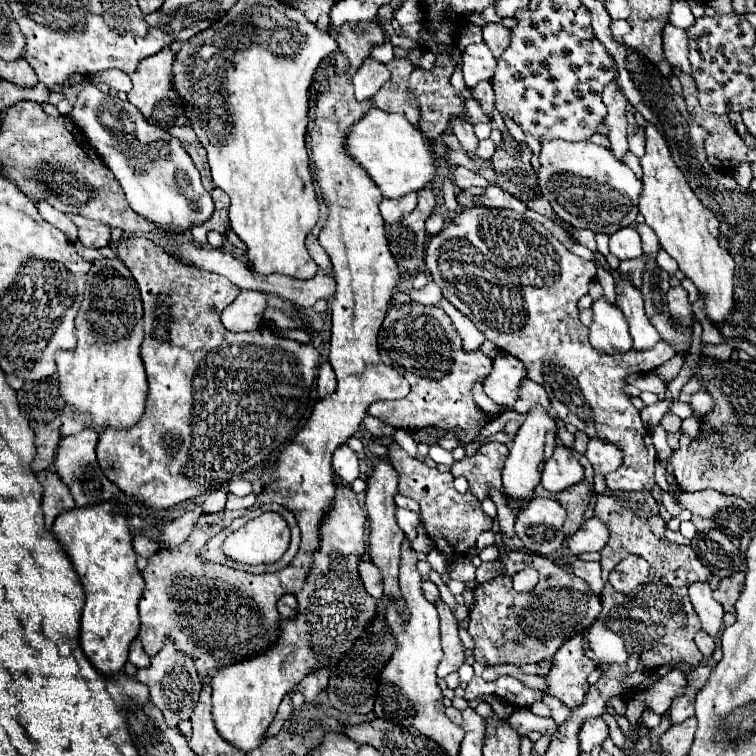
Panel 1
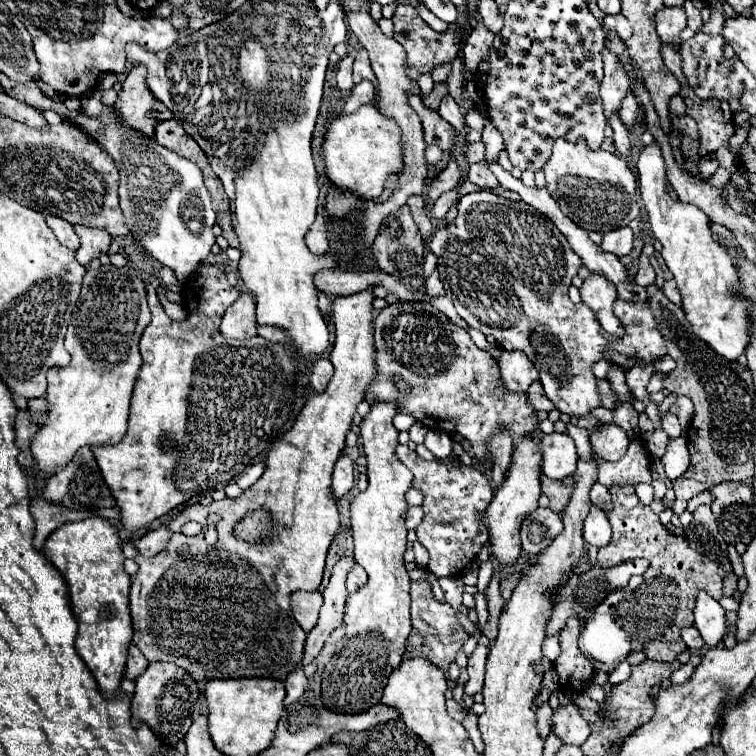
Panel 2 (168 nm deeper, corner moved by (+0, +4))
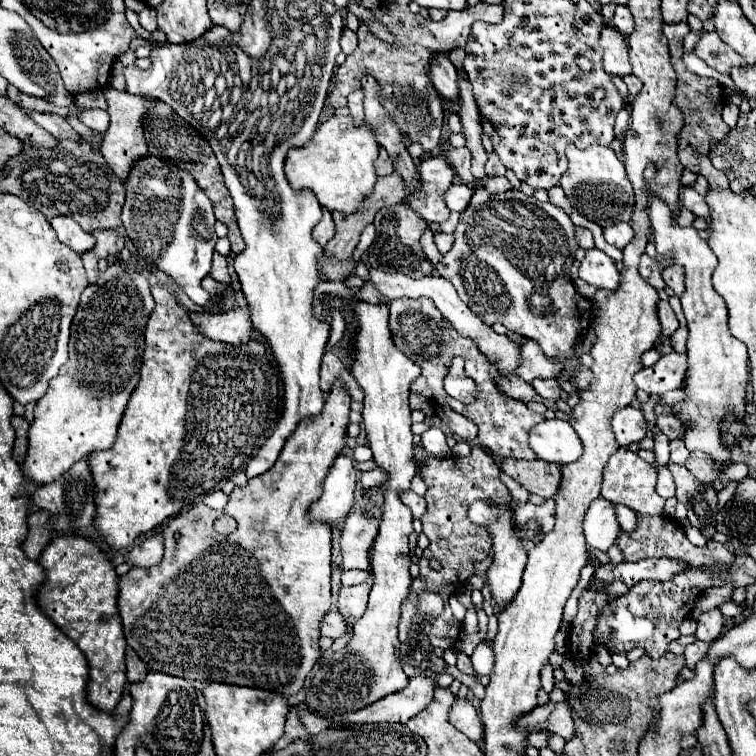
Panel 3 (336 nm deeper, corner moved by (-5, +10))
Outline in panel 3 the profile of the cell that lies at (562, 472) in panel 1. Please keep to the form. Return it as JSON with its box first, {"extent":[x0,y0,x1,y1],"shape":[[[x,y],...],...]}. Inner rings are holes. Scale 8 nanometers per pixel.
{"extent":[529,419,581,465],"shape":[[[545,419],[537,423],[529,433],[529,447],[535,451],[537,459],[565,465],[581,457],[581,441],[569,421]]]}

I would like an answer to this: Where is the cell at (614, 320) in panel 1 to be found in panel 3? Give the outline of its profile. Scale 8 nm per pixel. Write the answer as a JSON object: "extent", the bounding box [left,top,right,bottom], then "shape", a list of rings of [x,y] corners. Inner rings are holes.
{"extent":[579,247,619,289],"shape":[[[593,247],[587,251],[585,259],[579,265],[579,279],[605,289],[617,289],[619,285],[619,271],[615,261],[605,255],[601,249]]]}

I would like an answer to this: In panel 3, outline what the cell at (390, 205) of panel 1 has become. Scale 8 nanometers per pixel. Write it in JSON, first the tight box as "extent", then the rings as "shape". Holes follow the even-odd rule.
{"extent":[375,147,393,177],"shape":[[[383,147],[379,149],[379,157],[377,157],[377,161],[375,161],[375,171],[377,171],[379,177],[385,177],[385,175],[391,175],[391,173],[393,173],[393,163],[391,163],[391,159],[389,159],[389,155],[385,153]]]}

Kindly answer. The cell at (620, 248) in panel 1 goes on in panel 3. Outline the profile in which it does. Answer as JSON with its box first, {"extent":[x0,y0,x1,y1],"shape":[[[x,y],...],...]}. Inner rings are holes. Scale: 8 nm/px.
{"extent":[603,223,633,249],"shape":[[[617,223],[617,225],[605,227],[603,233],[605,233],[605,241],[609,245],[615,245],[617,249],[623,249],[633,239],[633,229],[629,227],[629,223]]]}

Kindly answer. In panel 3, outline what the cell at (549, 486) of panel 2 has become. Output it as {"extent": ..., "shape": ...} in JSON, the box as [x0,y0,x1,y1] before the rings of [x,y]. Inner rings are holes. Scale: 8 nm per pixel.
{"extent":[501,459,561,499],"shape":[[[501,459],[501,471],[519,481],[527,491],[545,499],[553,499],[553,493],[561,481],[561,469],[555,463],[545,463],[541,459]]]}

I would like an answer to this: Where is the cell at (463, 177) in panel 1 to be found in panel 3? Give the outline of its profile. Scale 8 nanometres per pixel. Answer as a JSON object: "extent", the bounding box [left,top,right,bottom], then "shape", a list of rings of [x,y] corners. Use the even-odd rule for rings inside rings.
{"extent":[405,157,455,225],"shape":[[[427,157],[427,159],[423,159],[423,161],[417,165],[417,171],[419,171],[419,181],[421,181],[421,185],[419,185],[419,189],[417,189],[415,193],[407,195],[405,203],[407,203],[415,213],[419,213],[427,223],[431,223],[431,225],[441,225],[443,221],[449,219],[449,209],[447,209],[447,205],[445,205],[445,193],[447,193],[447,189],[451,187],[455,173],[453,173],[453,169],[449,169],[449,165],[445,165],[443,157]]]}

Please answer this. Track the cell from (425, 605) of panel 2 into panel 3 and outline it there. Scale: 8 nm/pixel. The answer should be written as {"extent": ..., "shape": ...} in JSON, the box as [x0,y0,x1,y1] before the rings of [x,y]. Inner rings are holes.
{"extent":[398,445,511,649],"shape":[[[415,445],[415,461],[417,461],[417,467],[419,467],[419,475],[427,485],[427,493],[425,493],[427,511],[421,517],[421,523],[423,523],[423,533],[429,537],[429,547],[423,551],[423,555],[419,559],[419,575],[411,585],[409,597],[401,605],[398,638],[401,643],[405,643],[409,639],[409,631],[413,619],[415,619],[415,605],[417,605],[419,593],[421,591],[437,591],[437,593],[441,593],[441,597],[445,601],[444,609],[441,617],[435,619],[429,638],[433,647],[447,649],[455,643],[459,629],[461,629],[461,623],[457,623],[453,619],[451,607],[447,602],[449,597],[455,593],[453,585],[465,585],[469,581],[469,577],[475,575],[475,565],[479,561],[487,559],[489,553],[491,553],[491,547],[493,547],[489,531],[485,527],[479,527],[479,525],[469,521],[469,515],[467,515],[469,505],[475,503],[475,501],[495,503],[497,501],[495,497],[511,497],[511,493],[499,479],[501,469],[493,461],[493,455],[487,453],[481,445],[473,445],[469,457],[445,457],[445,459],[425,457],[425,453],[421,453],[421,445]],[[433,557],[441,561],[441,565],[443,565],[441,571],[429,569],[429,559],[433,559]]]}

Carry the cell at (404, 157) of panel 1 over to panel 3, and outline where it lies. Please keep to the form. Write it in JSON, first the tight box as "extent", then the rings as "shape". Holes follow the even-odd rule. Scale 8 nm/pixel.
{"extent":[285,115,379,213],"shape":[[[333,115],[317,127],[307,145],[295,147],[285,157],[285,175],[295,191],[311,191],[317,203],[329,211],[353,213],[359,203],[373,191],[377,175],[373,161],[377,159],[379,145],[369,127],[355,127],[353,119]]]}

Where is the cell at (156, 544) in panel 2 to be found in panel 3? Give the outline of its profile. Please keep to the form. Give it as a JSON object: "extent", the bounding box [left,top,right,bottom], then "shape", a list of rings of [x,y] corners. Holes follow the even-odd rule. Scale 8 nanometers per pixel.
{"extent":[127,535,163,567],"shape":[[[153,535],[135,545],[127,553],[127,563],[131,567],[153,567],[161,561],[161,557],[163,557],[163,537]]]}

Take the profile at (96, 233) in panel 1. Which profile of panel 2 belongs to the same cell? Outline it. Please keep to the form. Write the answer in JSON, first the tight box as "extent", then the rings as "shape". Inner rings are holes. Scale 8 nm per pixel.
{"extent":[74,225,112,265],"shape":[[[74,225],[78,237],[80,237],[80,249],[76,251],[76,259],[82,265],[88,265],[92,259],[100,257],[102,251],[108,251],[112,237],[104,229],[92,229],[84,225]]]}

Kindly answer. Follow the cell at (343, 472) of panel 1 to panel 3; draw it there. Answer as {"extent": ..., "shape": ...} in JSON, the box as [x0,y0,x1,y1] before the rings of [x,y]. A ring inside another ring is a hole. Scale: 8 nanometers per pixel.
{"extent":[309,455,357,527],"shape":[[[339,455],[323,481],[321,497],[309,507],[309,519],[337,527],[347,519],[353,507],[355,485],[357,471],[353,467],[353,461],[347,455]]]}

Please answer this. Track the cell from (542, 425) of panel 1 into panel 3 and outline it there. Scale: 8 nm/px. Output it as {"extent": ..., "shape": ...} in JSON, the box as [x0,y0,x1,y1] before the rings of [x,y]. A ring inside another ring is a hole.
{"extent":[469,501,527,609],"shape":[[[475,501],[469,509],[469,517],[473,523],[487,527],[493,537],[493,563],[487,571],[487,583],[495,605],[499,609],[505,609],[521,587],[521,575],[527,561],[527,553],[521,541],[517,541],[517,535],[513,533],[513,509],[501,509],[501,505],[485,505],[485,501]]]}

